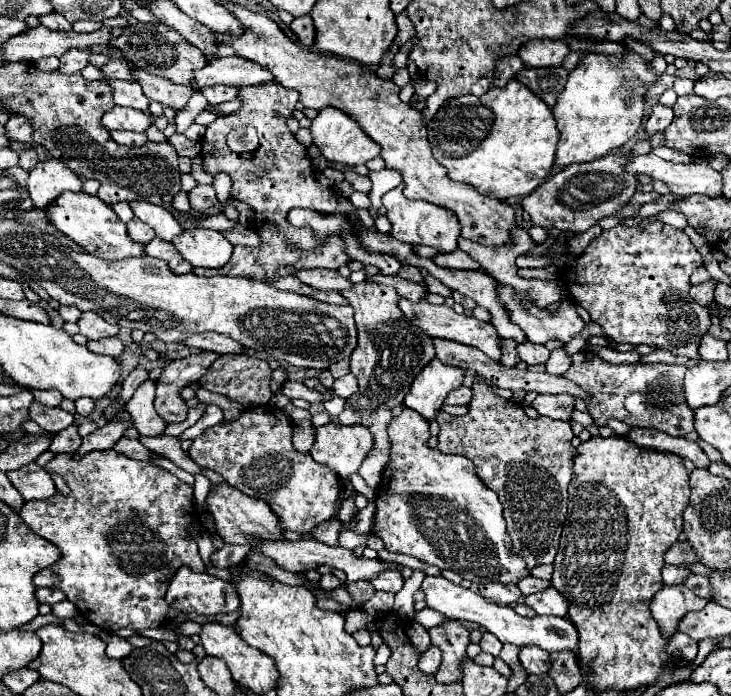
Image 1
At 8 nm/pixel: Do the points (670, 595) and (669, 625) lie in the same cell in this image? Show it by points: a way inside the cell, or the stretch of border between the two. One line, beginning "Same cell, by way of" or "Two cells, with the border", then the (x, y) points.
Same cell, by way of (671, 610)

